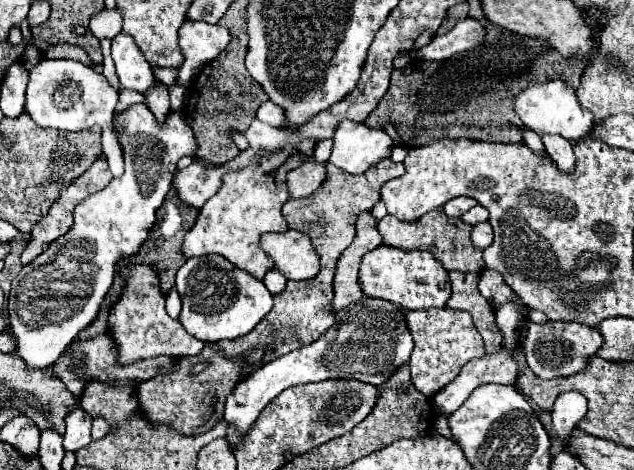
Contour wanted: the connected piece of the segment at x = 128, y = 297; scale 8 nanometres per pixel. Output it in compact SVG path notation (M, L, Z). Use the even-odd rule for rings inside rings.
M128 265L122 269L126 275L128 285L122 291L122 297L114 303L108 319L108 333L112 335L114 343L122 347L122 363L130 363L130 359L150 359L154 355L198 355L208 343L194 339L186 329L170 319L164 309L164 295L158 287L158 275L154 275L154 267L140 267Z

